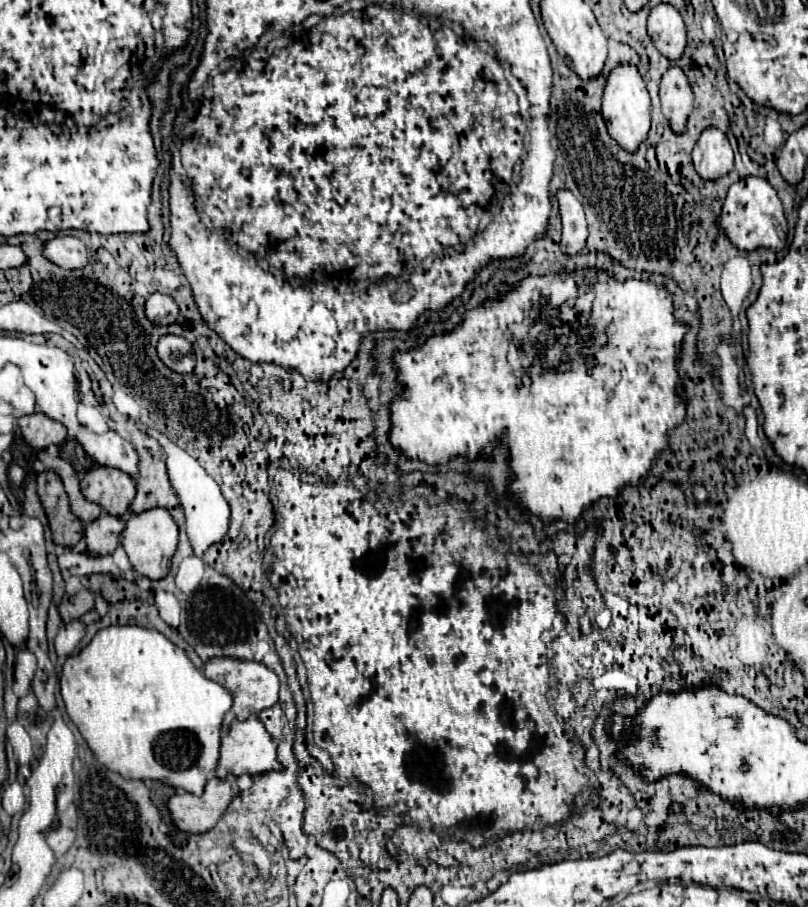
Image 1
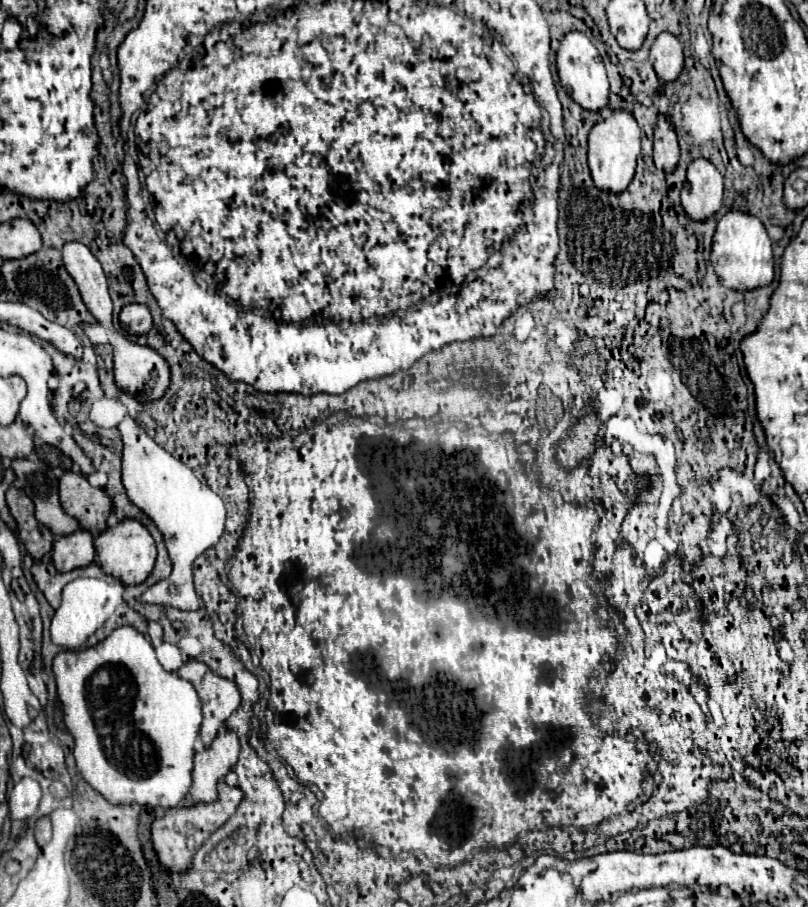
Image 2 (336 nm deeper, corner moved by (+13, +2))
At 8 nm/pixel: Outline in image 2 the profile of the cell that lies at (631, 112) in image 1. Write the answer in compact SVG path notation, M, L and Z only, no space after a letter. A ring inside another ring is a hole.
M618 108L612 112L610 118L604 118L594 124L588 136L588 164L594 178L594 184L598 188L604 188L608 192L622 192L636 168L636 160L640 156L640 126L630 110Z

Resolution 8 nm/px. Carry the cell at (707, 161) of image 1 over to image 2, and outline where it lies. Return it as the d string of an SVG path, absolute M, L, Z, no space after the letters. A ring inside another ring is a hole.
M694 158L688 166L682 206L694 220L706 220L722 206L724 178L718 168L706 158Z

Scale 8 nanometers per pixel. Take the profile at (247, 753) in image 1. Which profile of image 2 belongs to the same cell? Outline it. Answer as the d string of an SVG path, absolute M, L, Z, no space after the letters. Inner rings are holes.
M222 730L210 744L210 748L196 752L192 786L186 794L186 806L216 800L218 780L222 780L232 770L232 766L236 766L238 758L240 758L240 740L232 730Z

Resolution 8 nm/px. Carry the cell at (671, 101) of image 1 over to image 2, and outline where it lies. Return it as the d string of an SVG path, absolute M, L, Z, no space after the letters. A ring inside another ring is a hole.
M660 114L654 128L654 164L664 172L672 172L678 164L680 148L674 126L666 114Z

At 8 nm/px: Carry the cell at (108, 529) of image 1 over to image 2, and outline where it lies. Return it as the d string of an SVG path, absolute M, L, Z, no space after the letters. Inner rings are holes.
M78 530L74 534L62 536L54 542L52 562L60 572L68 572L72 568L82 568L92 564L96 558L94 536L88 530Z

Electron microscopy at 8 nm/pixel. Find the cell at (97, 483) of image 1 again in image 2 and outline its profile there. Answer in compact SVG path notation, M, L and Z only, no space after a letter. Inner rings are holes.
M66 472L60 478L60 504L64 512L74 516L80 526L94 536L104 532L112 512L112 500L102 488L90 486L84 474Z

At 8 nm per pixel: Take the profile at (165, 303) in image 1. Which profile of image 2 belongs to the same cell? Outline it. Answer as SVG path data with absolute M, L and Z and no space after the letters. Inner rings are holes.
M126 304L120 312L120 324L128 334L148 334L152 328L152 314L146 304Z

